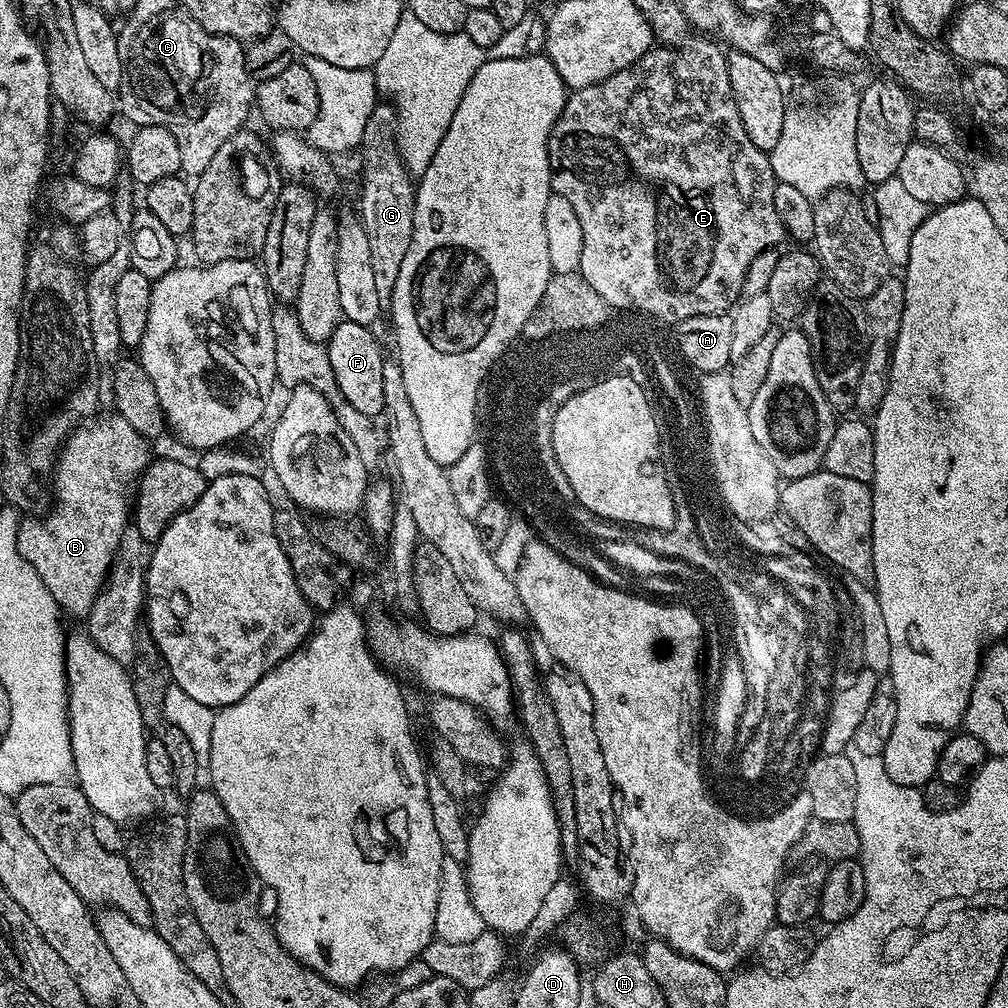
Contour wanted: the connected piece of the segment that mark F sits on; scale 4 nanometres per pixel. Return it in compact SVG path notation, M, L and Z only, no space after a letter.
M341 319L334 334L326 341L326 347L334 378L338 378L338 390L342 390L346 402L350 402L350 406L354 406L354 410L360 411L361 414L376 418L384 411L382 366L386 353L380 349L380 344L372 331L367 324Z

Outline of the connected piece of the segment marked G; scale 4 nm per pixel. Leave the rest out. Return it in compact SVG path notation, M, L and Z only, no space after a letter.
M388 102L377 103L370 118L366 118L366 130L358 149L360 160L364 163L364 173L360 176L358 215L366 230L366 238L370 238L374 283L378 302L384 310L391 309L394 282L398 282L398 270L402 270L406 250L410 250L416 205L413 177L408 175L400 151L396 149L396 126L396 109Z

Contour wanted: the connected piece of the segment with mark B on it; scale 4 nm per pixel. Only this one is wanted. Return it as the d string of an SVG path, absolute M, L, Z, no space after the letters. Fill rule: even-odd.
M111 414L97 424L81 426L64 441L52 478L54 503L43 518L28 518L21 523L18 550L42 578L46 590L57 605L72 616L87 617L96 596L112 569L124 531L130 524L130 490L137 487L144 469L150 463L149 441L119 414Z

